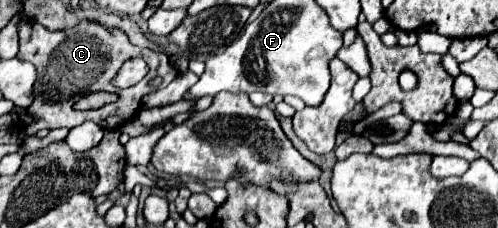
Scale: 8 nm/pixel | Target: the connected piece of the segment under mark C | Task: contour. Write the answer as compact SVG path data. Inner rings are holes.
M24 22L20 26L20 52L18 52L20 60L32 62L36 66L38 72L38 80L34 86L34 102L26 108L28 114L32 116L32 122L28 126L22 128L22 132L26 136L36 134L38 130L44 128L74 128L86 120L96 122L100 128L104 130L112 130L118 128L122 124L126 124L130 120L130 116L134 118L138 108L140 108L140 96L144 96L142 92L146 92L144 84L154 78L156 74L164 78L164 86L170 84L176 78L176 68L168 68L168 56L154 52L150 48L140 48L128 42L126 34L120 30L110 30L104 28L100 24L94 22L80 22L78 26L70 28L70 30L60 30L60 32L48 32L42 24L38 22ZM138 52L142 52L142 58L148 62L150 72L148 76L128 88L128 90L120 90L112 84L112 80L116 78L122 60L134 58L138 56ZM98 90L108 90L120 96L118 102L114 104L106 104L98 110L76 110L74 104L78 102L78 98L82 94L92 94Z

